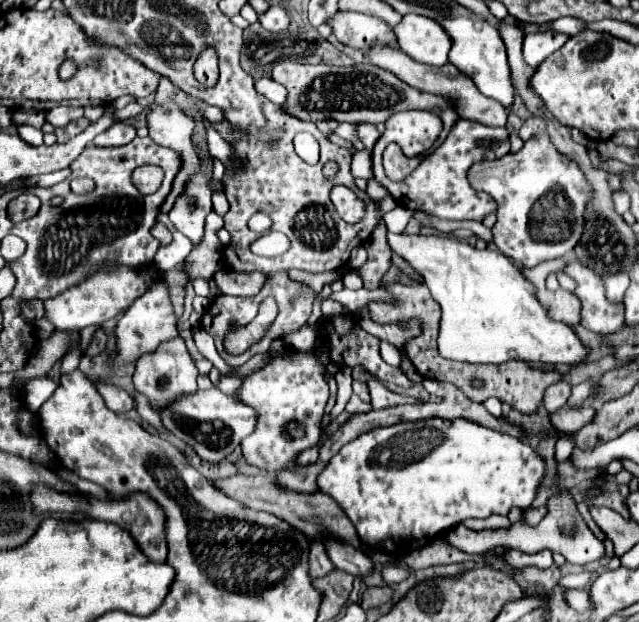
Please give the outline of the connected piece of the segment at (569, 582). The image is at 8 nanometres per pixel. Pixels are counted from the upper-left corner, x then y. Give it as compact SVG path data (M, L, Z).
M582 572L582 574L570 574L566 578L562 578L558 584L562 588L582 588L588 584L588 580L592 578L592 572Z

